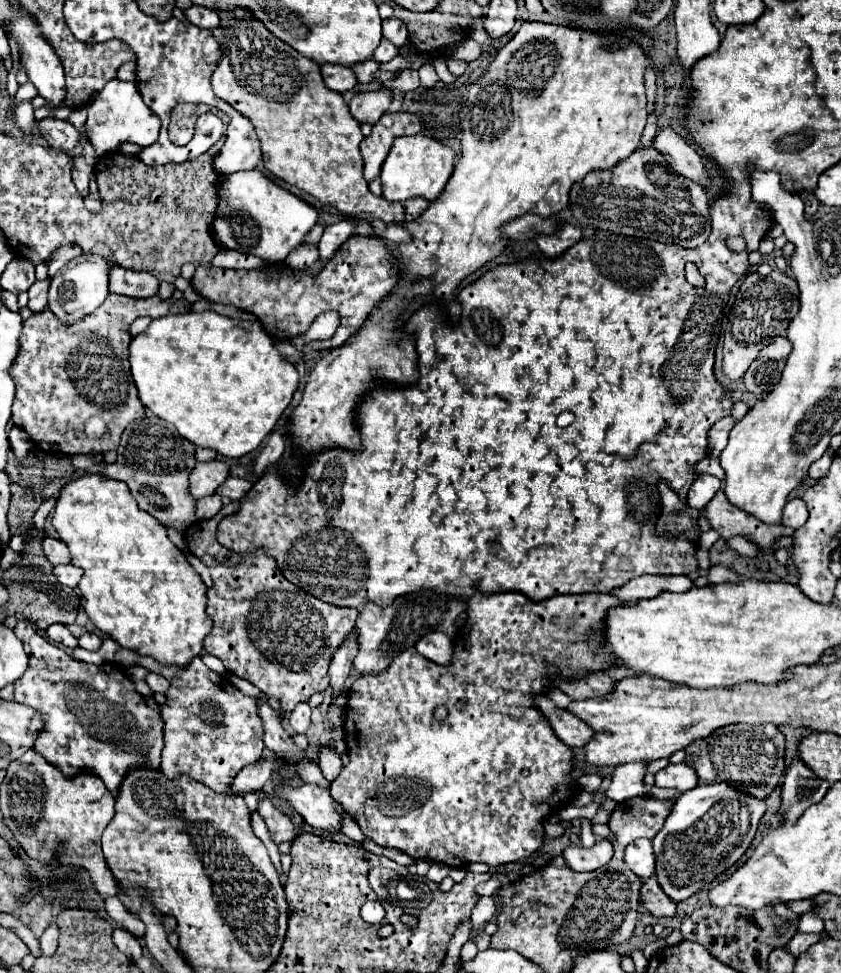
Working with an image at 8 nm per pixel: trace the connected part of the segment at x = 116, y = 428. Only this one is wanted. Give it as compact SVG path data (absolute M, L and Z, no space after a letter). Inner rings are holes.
M109 295L99 309L79 319L75 325L61 323L51 309L43 309L41 313L33 313L27 321L23 321L23 331L19 337L19 353L9 369L11 379L15 381L15 401L11 419L17 427L23 427L35 447L49 455L77 455L77 453L105 453L119 447L119 437L123 429L139 419L145 417L145 407L137 397L137 387L131 377L129 369L129 343L131 333L129 327L137 317L163 317L163 315L179 315L189 313L191 303L185 299L161 299L159 295L151 299L131 299L125 295ZM89 417L101 417L107 425L107 431L99 439L89 439L83 431L83 425Z

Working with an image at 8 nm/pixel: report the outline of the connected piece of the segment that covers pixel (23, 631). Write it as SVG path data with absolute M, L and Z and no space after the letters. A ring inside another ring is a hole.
M19 621L13 631L23 643L37 647L37 652L31 655L27 671L21 679L15 681L15 701L37 709L45 723L43 733L39 733L39 737L35 739L37 753L41 753L51 765L61 769L61 773L69 779L79 773L91 773L99 777L113 797L117 797L119 787L131 769L159 769L163 749L163 719L159 711L151 709L145 697L135 691L133 681L123 671L119 671L115 665L97 667L71 659L65 649L41 637L31 623ZM129 713L133 715L133 723L125 723L125 717Z

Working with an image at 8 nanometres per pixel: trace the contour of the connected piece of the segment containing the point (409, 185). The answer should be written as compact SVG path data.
M423 133L413 137L397 137L381 171L383 197L387 201L399 201L399 203L405 203L411 197L423 197L427 201L433 201L447 185L453 167L455 167L455 153L451 147L441 145L439 141Z

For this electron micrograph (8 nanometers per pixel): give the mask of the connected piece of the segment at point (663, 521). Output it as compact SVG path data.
M659 483L659 493L661 493L661 503L663 503L663 513L659 517L659 523L657 523L657 531L659 533L665 533L665 531L671 531L671 533L685 533L687 539L691 541L697 541L701 531L699 531L699 525L697 525L697 509L685 505L679 495L675 495L667 483Z

